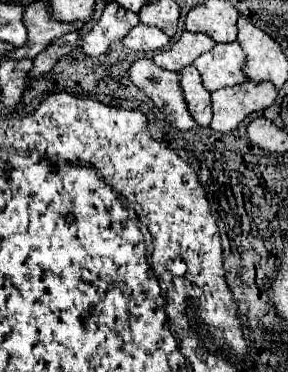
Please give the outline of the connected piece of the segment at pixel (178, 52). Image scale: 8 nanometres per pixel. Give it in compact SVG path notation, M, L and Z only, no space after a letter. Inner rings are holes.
M184 31L182 37L172 43L170 47L162 49L160 53L156 53L152 57L152 61L168 71L182 71L186 65L192 65L196 57L200 57L202 53L210 51L216 45L216 41L212 41L210 37L202 35L202 33L188 33Z

